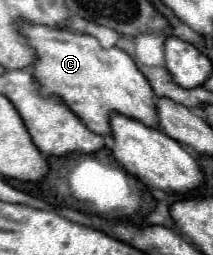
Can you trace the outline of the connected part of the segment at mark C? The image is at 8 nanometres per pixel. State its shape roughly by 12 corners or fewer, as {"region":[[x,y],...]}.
{"region":[[20,24],[42,94],[108,138],[112,112],[158,128],[156,94],[124,50]]}

